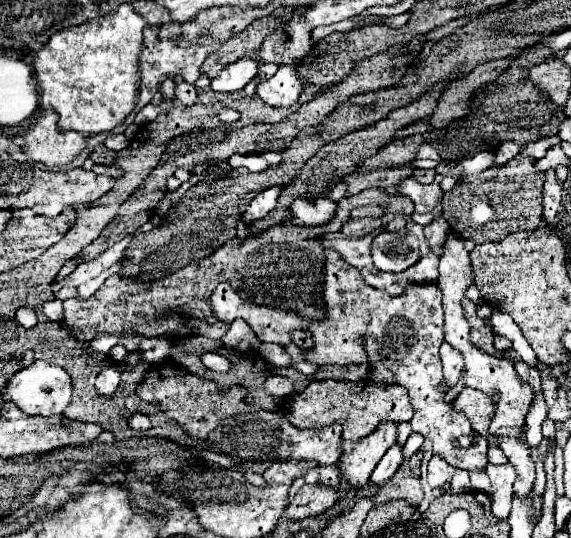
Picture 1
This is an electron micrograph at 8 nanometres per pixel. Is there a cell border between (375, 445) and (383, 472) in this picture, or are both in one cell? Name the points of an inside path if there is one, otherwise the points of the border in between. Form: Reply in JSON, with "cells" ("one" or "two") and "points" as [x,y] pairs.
{"cells":"two","points":[[370,481],[372,470],[375,470],[377,463],[383,458],[383,455],[385,455],[385,453],[387,453],[387,451],[394,444],[396,444]]}

